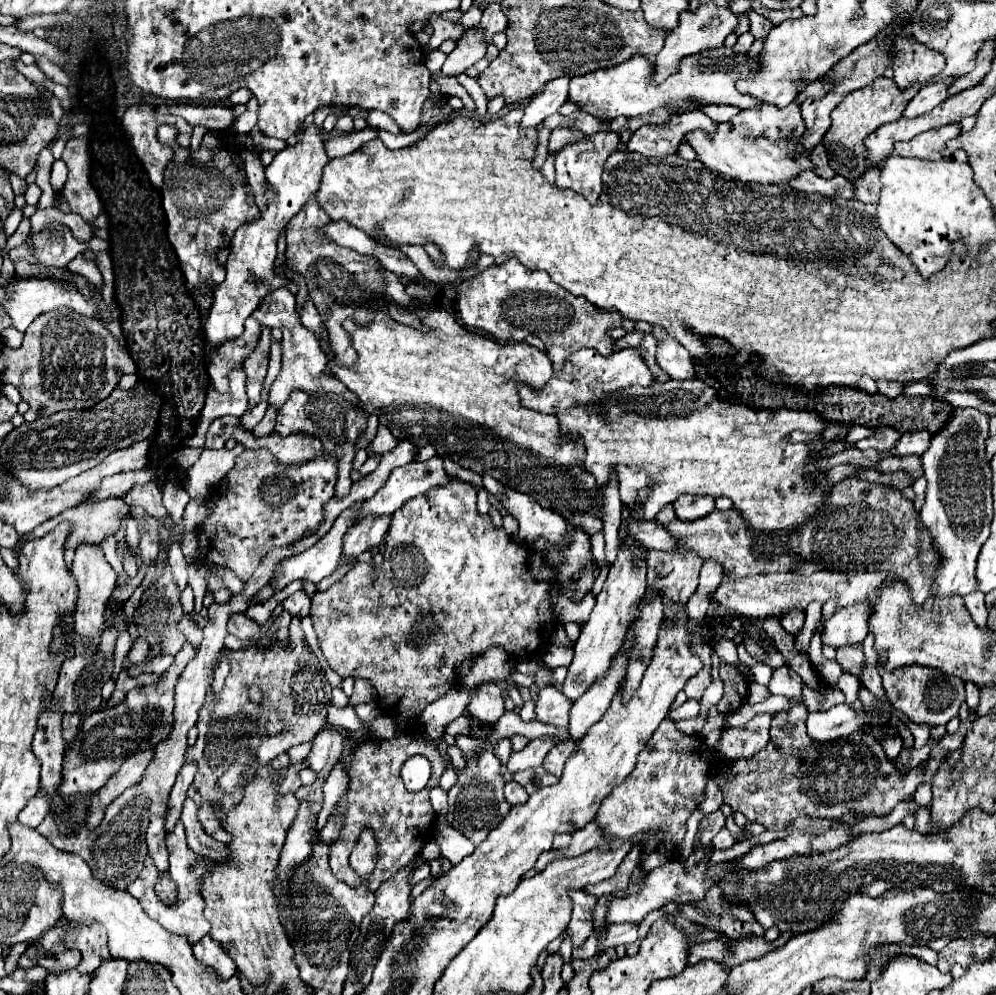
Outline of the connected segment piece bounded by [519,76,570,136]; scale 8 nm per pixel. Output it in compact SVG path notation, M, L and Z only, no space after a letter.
M570 76L552 80L546 84L546 88L540 94L530 98L528 106L524 108L522 124L519 129L521 136L525 135L525 128L538 126L546 116L554 114L568 100L568 82L570 82Z

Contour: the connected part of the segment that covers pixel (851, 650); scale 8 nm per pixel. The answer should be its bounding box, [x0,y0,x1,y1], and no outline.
[838,644,862,676]

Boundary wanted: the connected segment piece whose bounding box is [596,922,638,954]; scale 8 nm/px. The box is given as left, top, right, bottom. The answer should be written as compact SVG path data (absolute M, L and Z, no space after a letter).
M612 924L606 932L604 938L598 940L598 948L596 954L604 952L604 948L616 948L618 944L632 944L638 938L638 924Z

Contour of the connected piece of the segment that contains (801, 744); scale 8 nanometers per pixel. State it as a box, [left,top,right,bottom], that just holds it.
[722,712,926,830]

